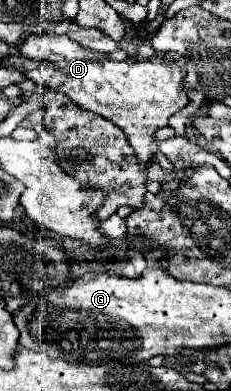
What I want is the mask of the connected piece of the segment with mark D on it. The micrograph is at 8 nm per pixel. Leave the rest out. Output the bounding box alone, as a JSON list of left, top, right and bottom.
[16,33,188,163]

